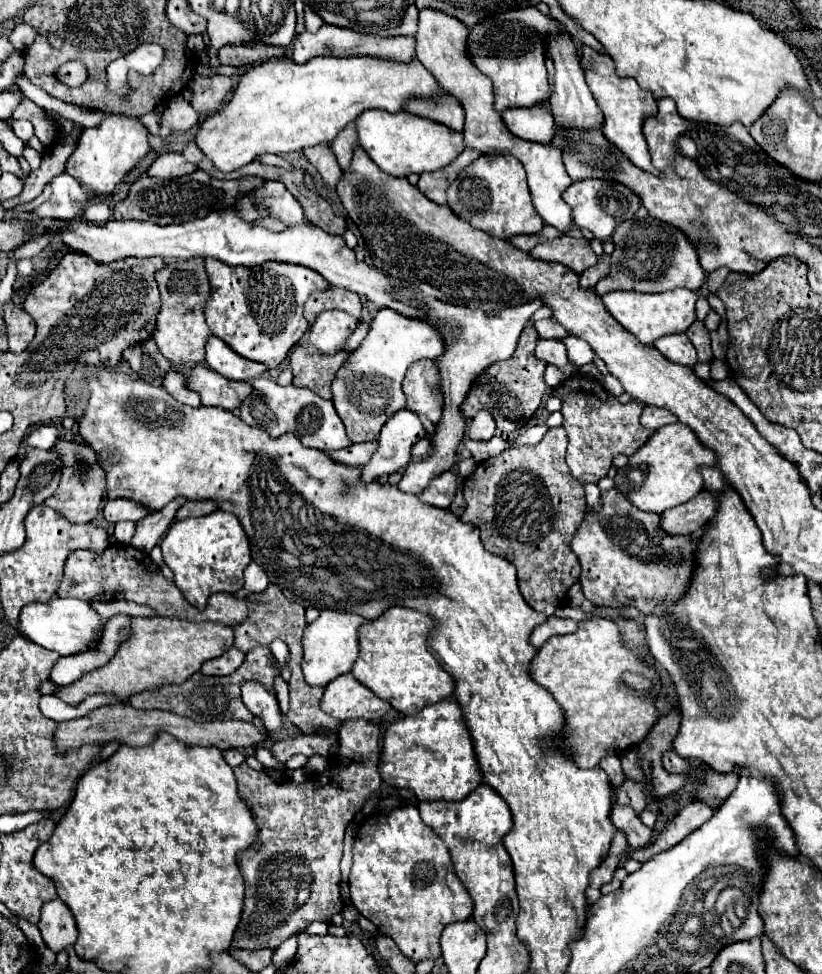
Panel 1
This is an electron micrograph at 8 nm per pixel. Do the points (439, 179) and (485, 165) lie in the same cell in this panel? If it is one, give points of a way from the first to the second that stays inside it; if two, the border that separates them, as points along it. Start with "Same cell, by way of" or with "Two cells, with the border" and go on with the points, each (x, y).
Two cells, with the border (447, 205), (447, 191), (450, 184), (458, 178), (468, 164), (477, 160), (481, 155)

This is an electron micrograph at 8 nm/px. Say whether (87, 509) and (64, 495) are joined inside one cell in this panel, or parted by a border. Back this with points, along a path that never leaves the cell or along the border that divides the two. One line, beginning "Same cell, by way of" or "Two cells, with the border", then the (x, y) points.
Same cell, by way of (75, 487)

